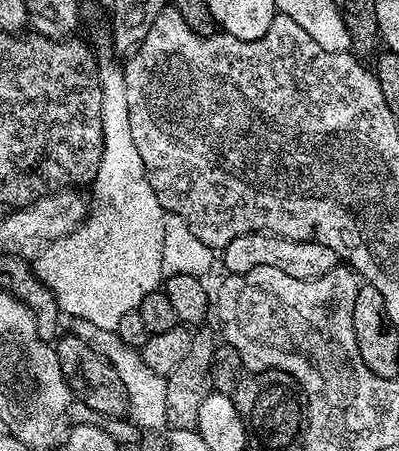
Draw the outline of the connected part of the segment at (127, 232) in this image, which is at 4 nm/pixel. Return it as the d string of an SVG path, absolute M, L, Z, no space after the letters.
M102 32L92 42L98 60L98 79L102 85L102 159L92 183L92 213L72 233L58 242L48 244L44 252L33 259L32 269L39 282L54 294L57 309L62 309L70 318L92 320L100 328L117 331L120 319L128 312L137 311L140 300L144 300L150 278L146 273L150 266L158 268L164 252L164 224L167 211L163 210L157 192L146 175L144 160L132 140L132 128L128 124L128 84L123 63L114 52L114 42L109 33Z

